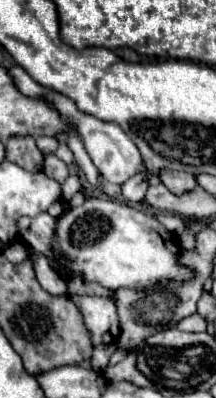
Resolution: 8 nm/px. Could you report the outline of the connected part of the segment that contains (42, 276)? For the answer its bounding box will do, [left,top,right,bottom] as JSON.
[34,254,68,296]

